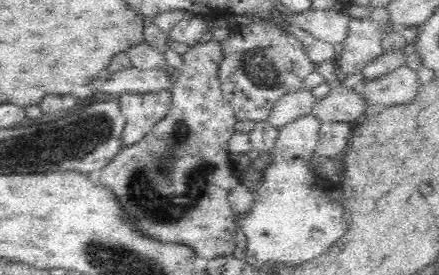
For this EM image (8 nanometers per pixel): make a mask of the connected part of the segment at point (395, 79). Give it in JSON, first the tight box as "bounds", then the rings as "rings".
{"bounds":[356,65,421,107],"rings":[[[403,65],[375,81],[363,81],[356,87],[356,91],[369,105],[387,107],[411,103],[417,97],[421,86],[417,70]]]}

